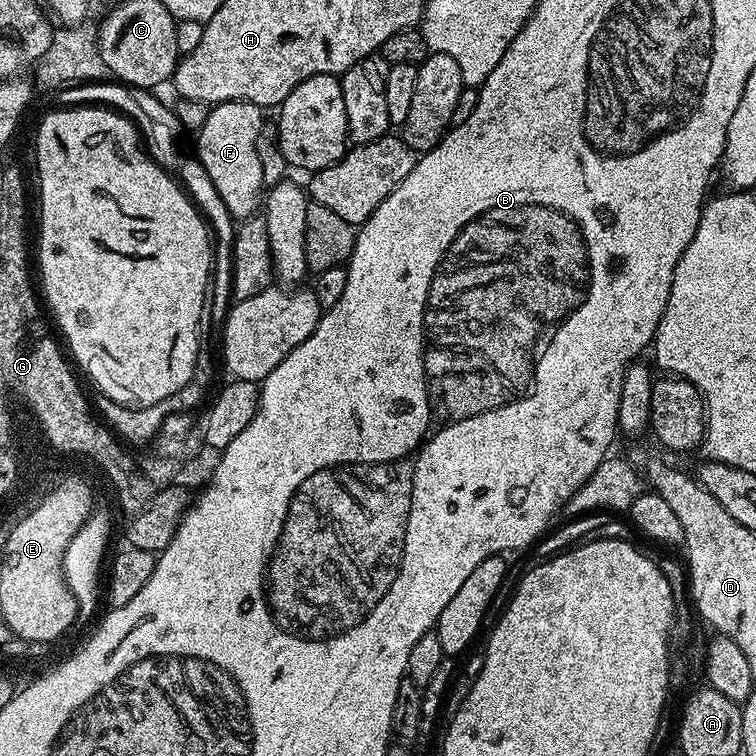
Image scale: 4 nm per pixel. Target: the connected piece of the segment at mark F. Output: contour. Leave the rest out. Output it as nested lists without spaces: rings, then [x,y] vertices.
[[[231,100],[215,105],[204,120],[200,133],[194,140],[196,157],[214,182],[219,197],[226,204],[226,210],[237,221],[257,215],[266,189],[262,178],[262,162],[258,158],[260,130],[265,127],[265,113],[257,104],[245,100]]]

